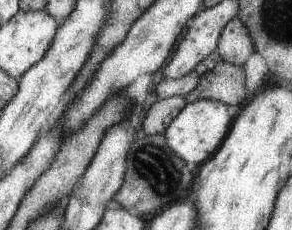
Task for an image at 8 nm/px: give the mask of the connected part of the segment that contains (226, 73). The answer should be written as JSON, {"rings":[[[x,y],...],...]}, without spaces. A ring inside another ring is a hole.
{"rings":[[[220,61],[212,70],[201,76],[200,84],[186,96],[189,103],[212,99],[226,103],[231,108],[248,100],[248,88],[244,67]]]}

